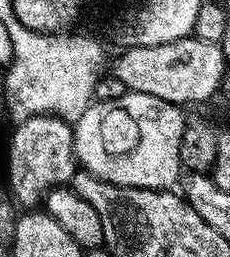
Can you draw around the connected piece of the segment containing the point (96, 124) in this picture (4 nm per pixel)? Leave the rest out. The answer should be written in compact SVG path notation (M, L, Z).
M126 91L120 98L115 100L100 100L89 104L82 115L73 121L72 127L74 130L74 155L77 163L82 164L87 173L96 178L100 178L109 184L119 184L122 188L161 188L163 190L170 190L175 187L174 183L178 180L178 172L180 173L180 165L178 159L180 158L180 138L184 134L184 126L187 122L187 117L182 116L183 109L176 104L169 104L160 98L156 98L152 94L140 94L139 92Z

